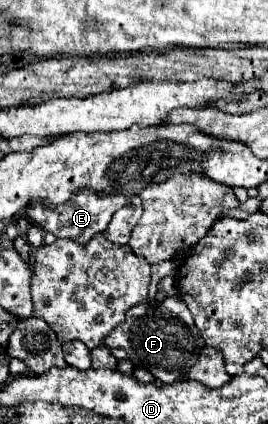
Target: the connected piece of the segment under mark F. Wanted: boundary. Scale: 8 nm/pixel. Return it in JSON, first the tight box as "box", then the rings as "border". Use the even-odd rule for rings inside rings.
{"box":[103,295,205,385],"border":[[[177,295],[167,297],[159,305],[139,303],[139,305],[131,307],[125,313],[125,321],[121,325],[117,325],[103,339],[103,343],[109,349],[117,349],[117,347],[125,349],[127,357],[135,365],[147,369],[155,379],[159,379],[167,385],[181,379],[181,375],[185,375],[185,371],[189,371],[189,367],[193,367],[193,363],[197,361],[201,347],[205,347],[185,301],[181,301],[181,297],[177,297]]]}

